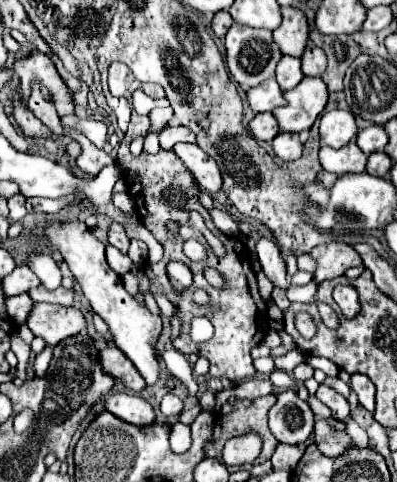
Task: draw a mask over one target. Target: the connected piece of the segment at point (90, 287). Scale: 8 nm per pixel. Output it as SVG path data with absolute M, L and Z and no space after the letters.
M84 222L50 224L46 228L46 236L68 262L68 268L78 280L84 296L90 300L92 310L108 324L116 348L126 354L126 358L136 366L136 370L142 374L148 386L158 384L160 382L160 362L152 348L152 342L158 340L160 336L162 318L158 314L152 314L144 304L140 304L134 296L130 296L124 290L122 278L106 262L104 244L86 228Z

